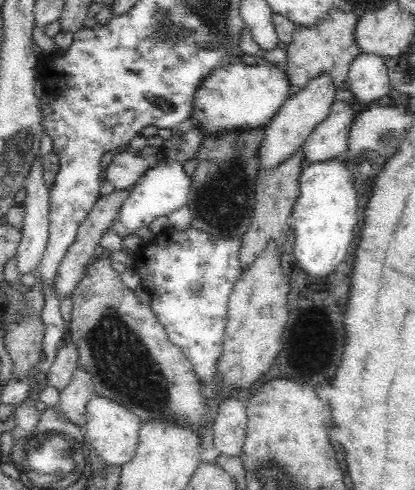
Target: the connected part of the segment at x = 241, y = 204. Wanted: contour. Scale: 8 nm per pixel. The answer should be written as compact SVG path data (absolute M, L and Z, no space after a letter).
M264 128L248 132L222 132L222 136L206 136L198 148L197 167L191 178L190 196L187 206L192 213L191 226L200 232L208 232L214 240L241 240L252 220L254 208L254 187L258 176L257 148L261 142Z

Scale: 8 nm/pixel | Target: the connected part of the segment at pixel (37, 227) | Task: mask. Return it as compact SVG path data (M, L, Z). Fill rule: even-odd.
M38 156L24 185L27 188L25 216L21 241L15 252L17 284L21 283L20 276L26 276L39 267L49 240L49 188L43 181L43 168Z

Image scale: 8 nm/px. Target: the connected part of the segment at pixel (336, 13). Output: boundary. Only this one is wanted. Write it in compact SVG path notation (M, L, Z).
M332 8L326 14L326 20L322 20L322 24L316 24L314 28L295 26L286 51L287 64L283 68L289 88L293 92L306 88L306 84L316 76L322 76L322 72L329 73L336 91L346 86L350 64L360 53L353 37L356 21L357 17L353 12L342 12L341 9Z

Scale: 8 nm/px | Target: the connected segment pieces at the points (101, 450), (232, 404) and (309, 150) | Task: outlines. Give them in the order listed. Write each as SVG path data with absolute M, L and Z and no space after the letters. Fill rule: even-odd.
M93 393L87 404L86 424L84 426L85 440L91 446L91 451L98 456L99 460L108 466L122 466L132 460L139 440L139 428L141 423L134 413L124 405L116 401Z
M221 394L220 400L216 400L217 403L220 403L220 410L216 410L214 424L213 424L213 435L214 435L214 447L216 450L220 452L220 454L225 454L226 456L234 456L238 459L242 459L242 451L246 441L246 408L238 402L238 400L224 400L221 402Z
M336 102L326 118L311 132L301 154L302 163L318 164L319 161L343 158L347 152L347 138L354 120L354 113L347 103Z

